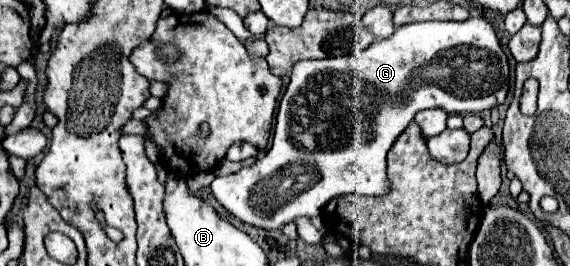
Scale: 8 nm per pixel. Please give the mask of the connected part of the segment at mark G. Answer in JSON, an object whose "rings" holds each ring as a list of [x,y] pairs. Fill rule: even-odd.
{"rings":[[[468,18],[464,22],[414,22],[406,24],[402,28],[396,28],[394,34],[386,40],[374,40],[374,44],[362,52],[352,52],[340,58],[324,58],[324,60],[302,60],[294,64],[292,74],[290,74],[290,84],[280,100],[280,108],[276,114],[276,128],[274,128],[274,138],[272,138],[272,148],[266,152],[264,158],[256,160],[254,166],[242,168],[230,176],[218,176],[210,184],[212,196],[224,206],[234,218],[238,218],[244,224],[262,228],[262,230],[280,230],[288,222],[292,222],[298,216],[320,216],[322,208],[326,206],[328,200],[336,196],[346,196],[346,194],[358,194],[358,196],[380,196],[388,192],[388,178],[386,178],[386,152],[394,144],[400,132],[412,122],[414,114],[420,110],[428,108],[442,108],[448,114],[480,114],[484,110],[498,108],[506,96],[508,96],[508,82],[510,82],[510,66],[508,58],[498,42],[498,36],[492,28],[490,22],[484,18]]]}

